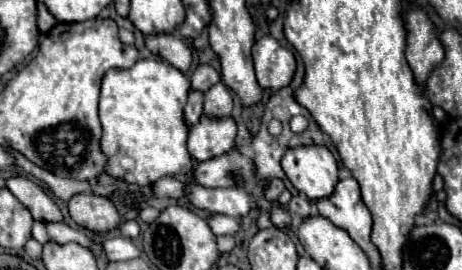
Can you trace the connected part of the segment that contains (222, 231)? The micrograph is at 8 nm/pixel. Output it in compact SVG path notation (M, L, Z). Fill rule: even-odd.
M211 215L209 227L215 235L235 235L239 231L239 221L227 215Z

